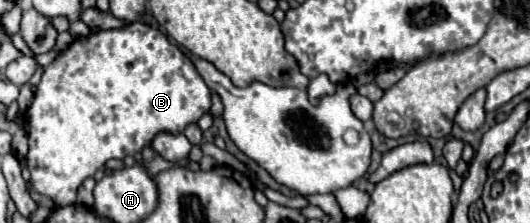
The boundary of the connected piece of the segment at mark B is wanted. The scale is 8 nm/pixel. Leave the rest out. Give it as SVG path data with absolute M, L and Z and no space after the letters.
M134 21L130 23L128 27L124 29L114 29L114 31L100 31L100 33L94 33L94 35L88 35L84 39L76 39L66 51L62 51L62 55L46 67L38 87L36 87L36 93L34 93L34 101L32 105L28 107L26 115L28 115L28 123L26 123L26 131L28 131L28 143L30 143L30 149L28 149L28 155L26 155L26 163L28 163L28 169L32 173L32 187L40 193L40 195L46 195L54 201L56 207L66 207L66 205L72 205L76 203L76 191L78 187L82 185L84 179L92 177L100 167L104 167L104 163L108 159L122 159L122 157L132 157L134 153L142 151L142 147L150 145L152 137L160 131L170 131L170 133L182 133L182 129L190 123L196 123L206 111L210 109L210 89L208 85L202 81L202 77L198 75L198 71L194 69L192 61L182 53L180 47L176 47L174 43L168 41L168 37L160 31L160 29L154 29L142 21Z

